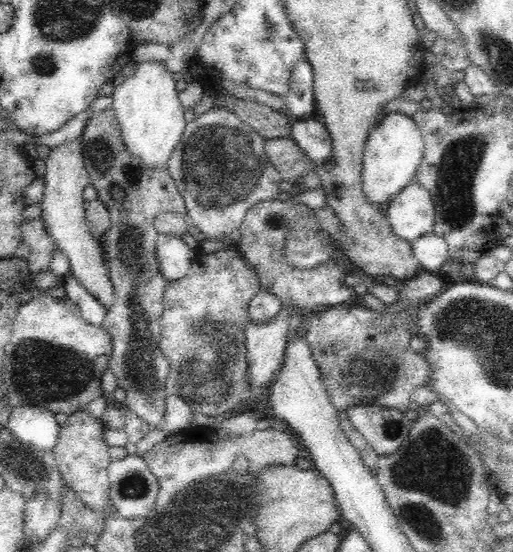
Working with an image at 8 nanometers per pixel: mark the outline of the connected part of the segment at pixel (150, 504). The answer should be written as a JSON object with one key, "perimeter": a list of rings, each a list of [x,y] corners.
{"perimeter":[[[141,456],[114,460],[108,477],[110,505],[122,518],[146,517],[154,509],[160,485]]]}

